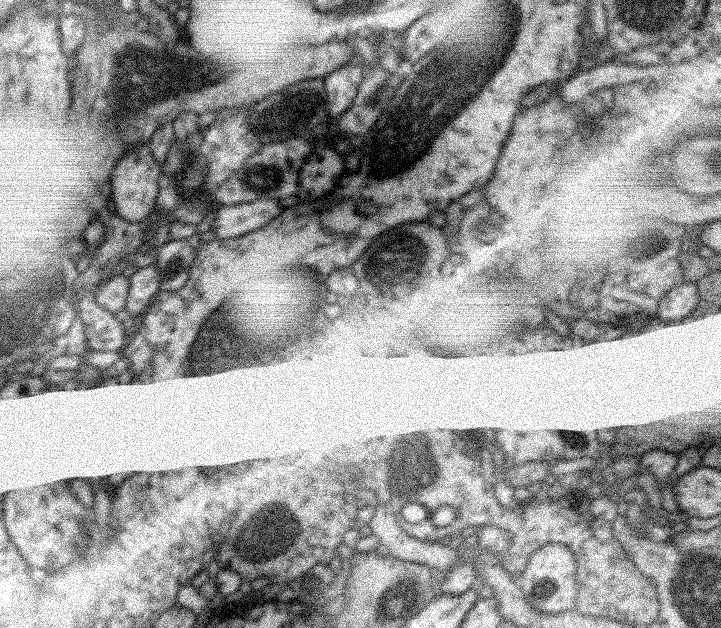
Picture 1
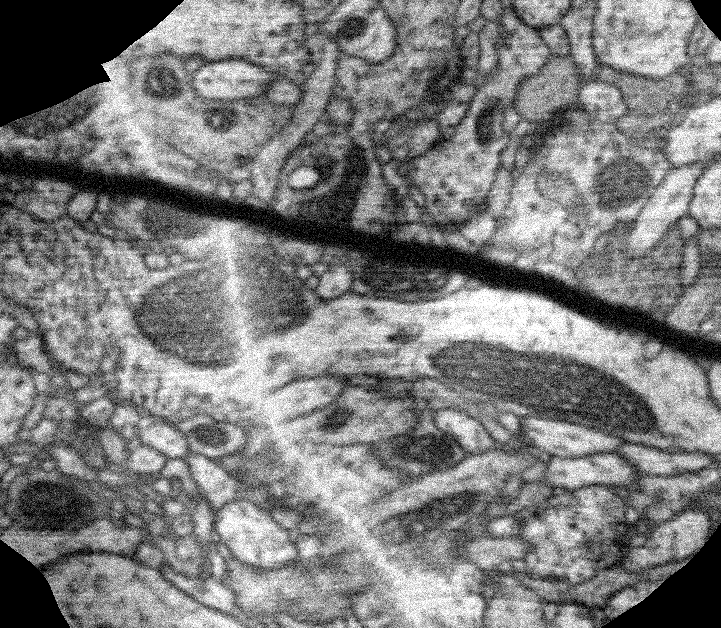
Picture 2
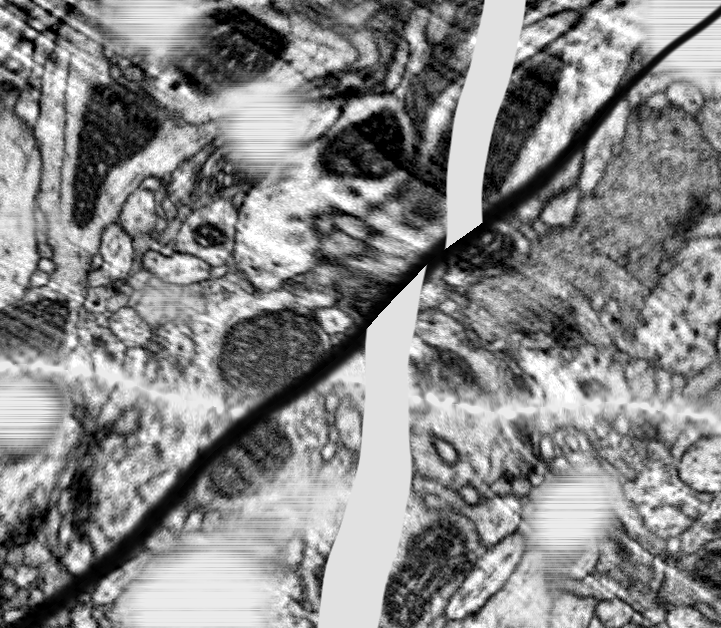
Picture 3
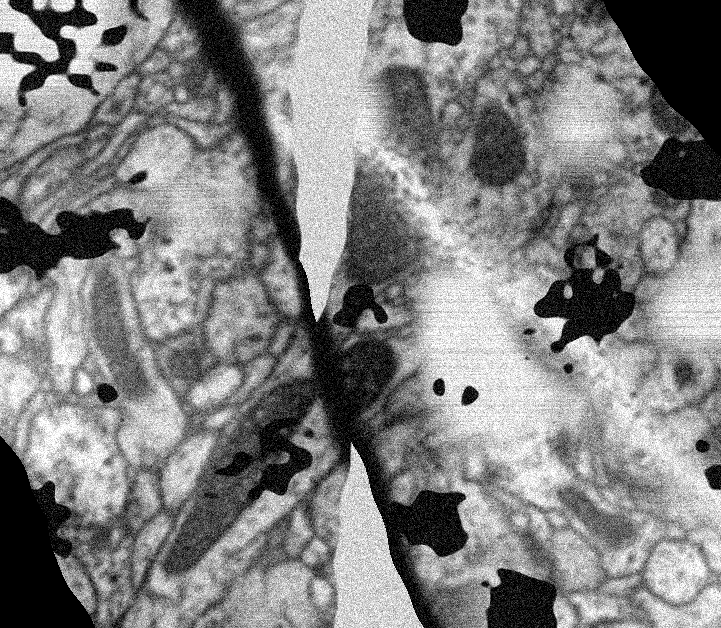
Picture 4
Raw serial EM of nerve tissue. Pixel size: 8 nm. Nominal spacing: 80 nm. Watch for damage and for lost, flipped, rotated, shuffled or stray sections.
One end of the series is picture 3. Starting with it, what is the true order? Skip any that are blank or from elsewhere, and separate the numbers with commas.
3, 1, 2, 4

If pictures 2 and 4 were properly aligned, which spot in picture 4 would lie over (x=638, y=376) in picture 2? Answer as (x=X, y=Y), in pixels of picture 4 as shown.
(x=226, y=550)

